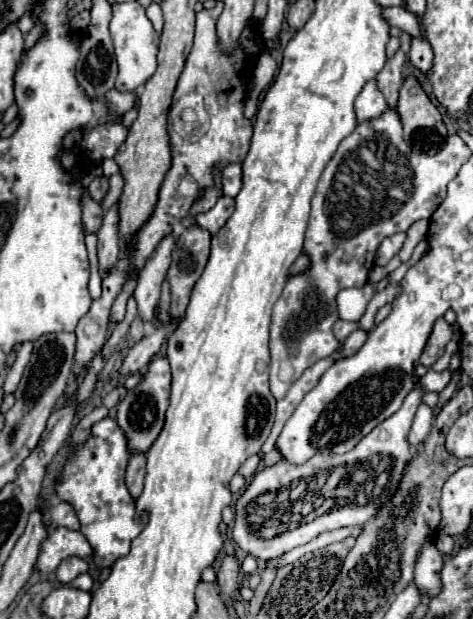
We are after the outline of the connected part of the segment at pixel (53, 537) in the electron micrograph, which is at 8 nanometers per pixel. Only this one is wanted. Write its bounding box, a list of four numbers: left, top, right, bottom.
[36,527,92,575]

